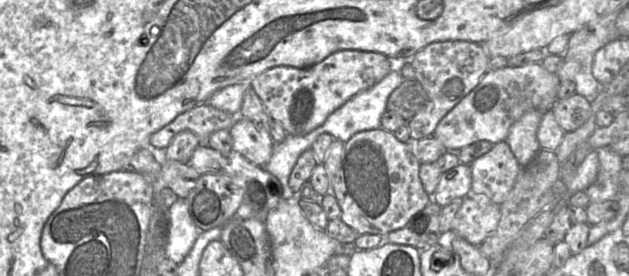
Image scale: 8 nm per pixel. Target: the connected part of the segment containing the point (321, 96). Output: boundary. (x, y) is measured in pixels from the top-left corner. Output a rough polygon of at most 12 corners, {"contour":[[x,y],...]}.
{"contour":[[340,50],[249,85],[288,135],[321,126],[391,70]]}

